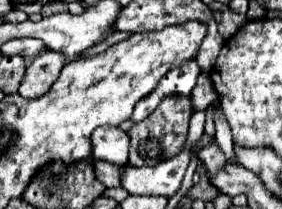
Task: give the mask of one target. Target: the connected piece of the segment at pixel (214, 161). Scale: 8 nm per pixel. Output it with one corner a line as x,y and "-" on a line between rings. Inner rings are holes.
212,143
212,145
206,147
206,149
202,149
202,151
200,151
200,159
208,165
208,171
210,171
210,173
214,173
216,169
220,169
220,167
226,163
226,159
224,159
224,155
220,153
220,149
218,149
216,143

